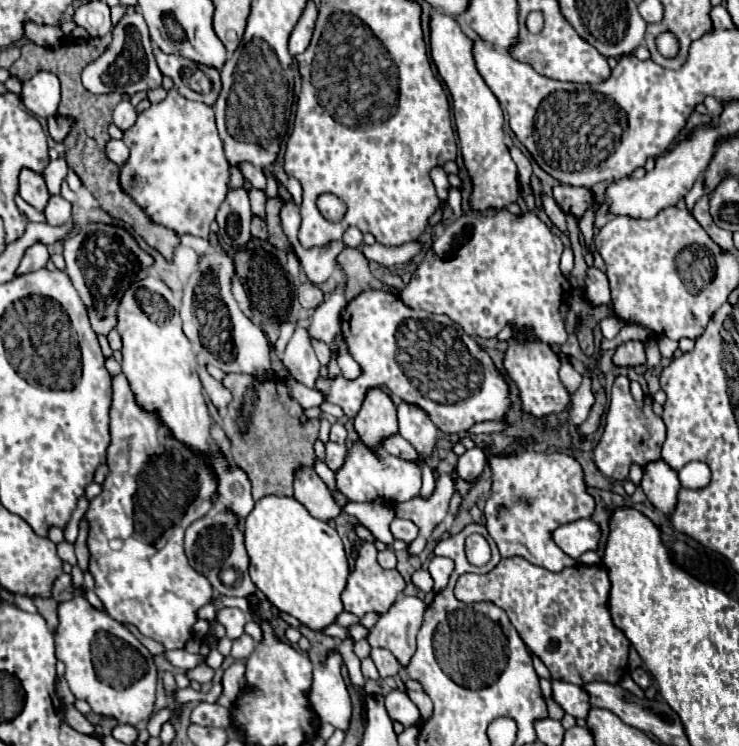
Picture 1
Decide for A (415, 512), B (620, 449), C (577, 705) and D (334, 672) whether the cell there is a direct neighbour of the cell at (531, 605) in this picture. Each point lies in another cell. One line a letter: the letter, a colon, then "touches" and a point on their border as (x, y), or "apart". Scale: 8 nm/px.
A: apart
B: apart
C: touches (568, 681)
D: apart

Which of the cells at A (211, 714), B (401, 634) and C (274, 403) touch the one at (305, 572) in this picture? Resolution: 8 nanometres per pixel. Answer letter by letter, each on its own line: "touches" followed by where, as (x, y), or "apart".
A: apart
B: apart
C: touches (275, 495)

